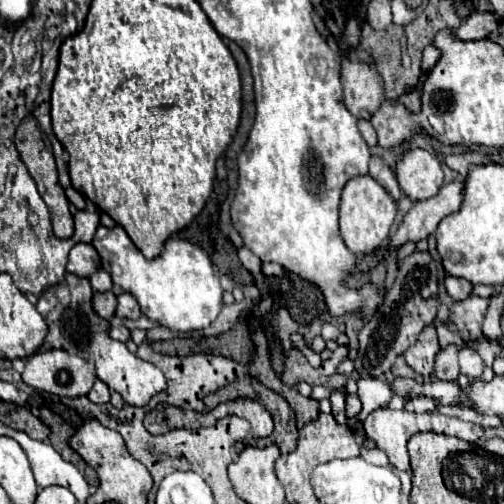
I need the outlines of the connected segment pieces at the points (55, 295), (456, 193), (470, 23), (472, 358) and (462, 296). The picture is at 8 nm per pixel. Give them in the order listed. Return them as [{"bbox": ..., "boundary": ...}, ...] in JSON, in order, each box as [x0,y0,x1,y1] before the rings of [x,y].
[{"bbox":[37,274,167,406],"boundary":[[[67,274],[63,284],[53,286],[53,290],[47,288],[41,294],[39,304],[37,304],[39,312],[41,312],[41,302],[53,302],[53,304],[49,304],[49,310],[53,316],[47,314],[47,324],[49,324],[47,342],[55,344],[55,348],[57,346],[63,348],[69,354],[81,356],[85,360],[93,360],[97,378],[103,380],[109,386],[109,390],[119,392],[125,400],[125,404],[129,404],[129,406],[149,404],[149,400],[155,394],[165,392],[165,388],[167,388],[167,380],[165,380],[163,372],[157,366],[131,354],[123,342],[109,338],[109,322],[103,320],[101,316],[97,316],[95,310],[91,308],[91,294],[93,294],[93,290],[91,290],[89,280],[75,276],[75,274]]]},{"bbox":[391,180,465,248],"boundary":[[[453,180],[441,186],[441,190],[433,198],[415,202],[415,206],[403,218],[397,234],[391,238],[391,248],[399,248],[409,240],[419,242],[431,236],[437,230],[437,224],[445,216],[461,210],[463,188],[465,188],[465,182]]]},{"bbox":[453,12,499,40],"boundary":[[[475,12],[457,28],[457,32],[453,36],[455,36],[455,40],[483,40],[483,38],[489,38],[489,34],[497,28],[499,28],[497,14]]]},{"bbox":[459,346,483,378],"boundary":[[[465,346],[459,352],[459,366],[461,366],[461,374],[469,376],[469,378],[479,378],[483,374],[483,360],[479,356],[477,350]]]},{"bbox":[445,276,473,300],"boundary":[[[447,276],[445,278],[445,288],[447,288],[447,294],[453,298],[453,300],[467,300],[473,296],[473,284],[465,278],[453,278],[453,276]]]}]

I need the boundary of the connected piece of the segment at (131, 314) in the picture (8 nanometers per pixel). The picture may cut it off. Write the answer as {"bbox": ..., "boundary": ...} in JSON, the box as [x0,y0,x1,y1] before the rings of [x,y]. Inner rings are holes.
{"bbox":[115,292,141,318],"boundary":[[[123,292],[119,298],[117,298],[117,312],[115,312],[119,318],[139,318],[141,316],[141,310],[139,310],[139,304],[137,304],[137,300],[131,296],[131,294],[127,294],[127,292]]]}

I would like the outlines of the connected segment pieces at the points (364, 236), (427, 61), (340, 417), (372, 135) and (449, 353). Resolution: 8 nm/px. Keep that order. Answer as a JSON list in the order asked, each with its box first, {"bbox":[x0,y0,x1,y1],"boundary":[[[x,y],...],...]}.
[{"bbox":[339,176,397,256],"boundary":[[[371,176],[351,178],[343,188],[339,206],[339,226],[347,248],[357,256],[371,254],[373,250],[377,250],[381,242],[389,236],[389,228],[395,220],[395,214],[397,214],[397,204],[383,190],[383,186],[379,186]]]},{"bbox":[423,44,441,72],"boundary":[[[429,44],[423,52],[423,72],[431,70],[439,58],[441,58],[441,50],[435,44]]]},{"bbox":[331,390,347,424],"boundary":[[[331,390],[331,408],[333,408],[333,416],[339,424],[347,422],[347,414],[345,414],[345,394],[341,390]]]},{"bbox":[358,119,377,148],"boundary":[[[359,119],[358,128],[370,148],[377,145],[377,133],[369,120]]]},{"bbox":[435,346,459,382],"boundary":[[[449,346],[437,354],[435,360],[435,376],[443,382],[453,382],[459,376],[457,366],[457,346]]]}]

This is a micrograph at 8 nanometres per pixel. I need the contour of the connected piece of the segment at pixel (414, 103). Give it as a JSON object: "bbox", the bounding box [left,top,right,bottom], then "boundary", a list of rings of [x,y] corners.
{"bbox":[399,90,421,112],"boundary":[[[413,90],[411,94],[403,94],[403,96],[399,96],[399,102],[405,104],[409,110],[419,112],[419,108],[421,108],[421,94],[419,94],[419,90]]]}

